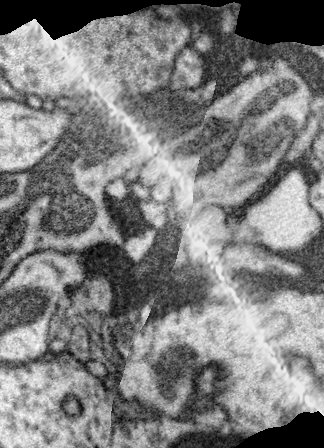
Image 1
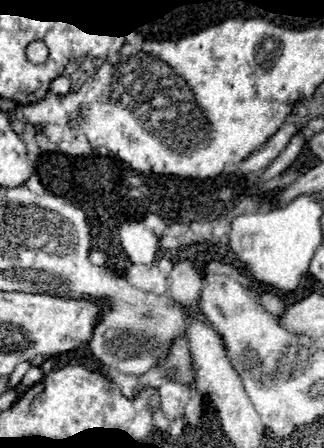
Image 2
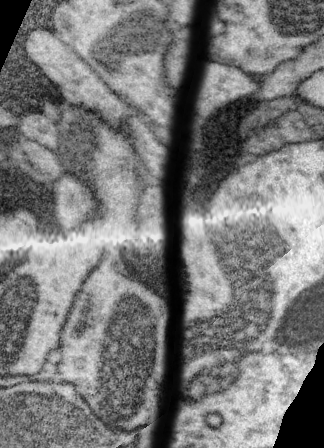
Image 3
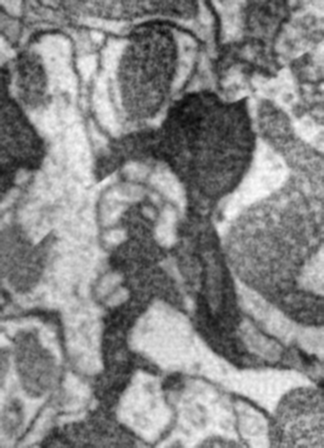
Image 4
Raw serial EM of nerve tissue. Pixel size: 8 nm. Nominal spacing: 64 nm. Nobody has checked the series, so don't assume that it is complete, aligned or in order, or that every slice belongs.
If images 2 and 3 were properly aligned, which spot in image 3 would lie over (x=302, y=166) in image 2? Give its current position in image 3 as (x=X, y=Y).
(x=268, y=109)

